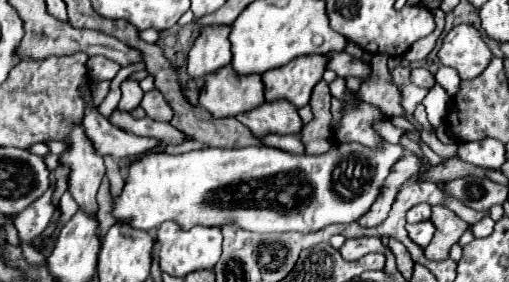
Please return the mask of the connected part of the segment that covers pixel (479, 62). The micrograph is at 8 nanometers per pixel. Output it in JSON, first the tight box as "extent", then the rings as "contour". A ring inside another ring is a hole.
{"extent":[438,25,492,79],"contour":[[[458,25],[444,37],[438,57],[442,65],[458,69],[462,79],[474,79],[486,69],[492,53],[472,25]]]}

